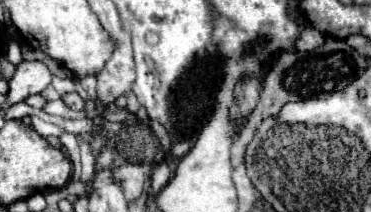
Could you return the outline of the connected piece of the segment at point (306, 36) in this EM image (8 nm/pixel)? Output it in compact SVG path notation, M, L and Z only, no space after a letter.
M307 25L301 29L299 39L295 41L295 49L297 51L313 51L317 47L321 47L325 41L325 35L321 35L313 25Z

